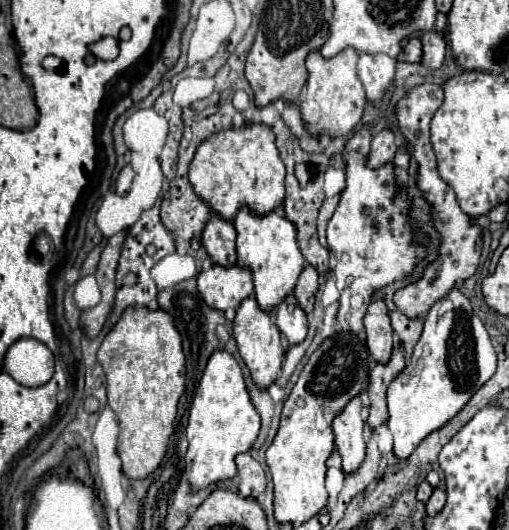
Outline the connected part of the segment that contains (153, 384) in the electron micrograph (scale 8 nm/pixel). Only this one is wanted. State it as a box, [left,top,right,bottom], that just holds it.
[97,307,185,479]

